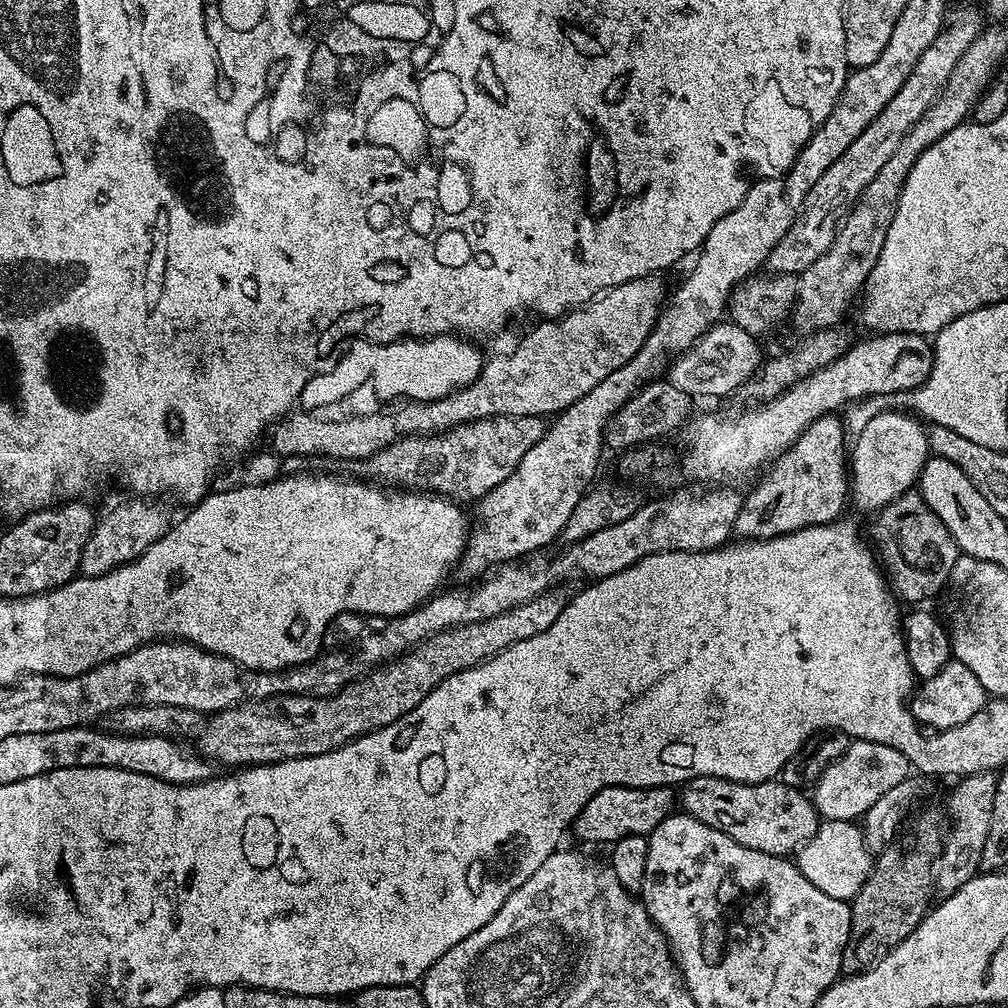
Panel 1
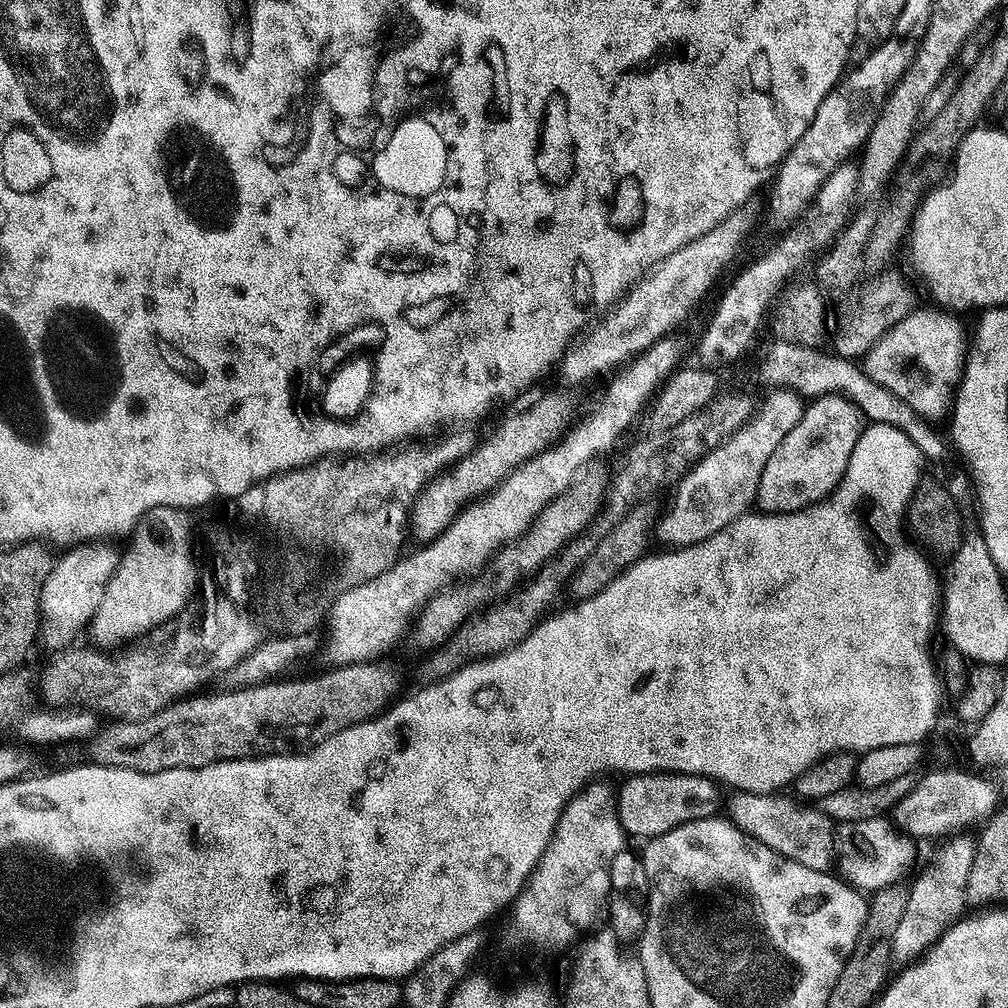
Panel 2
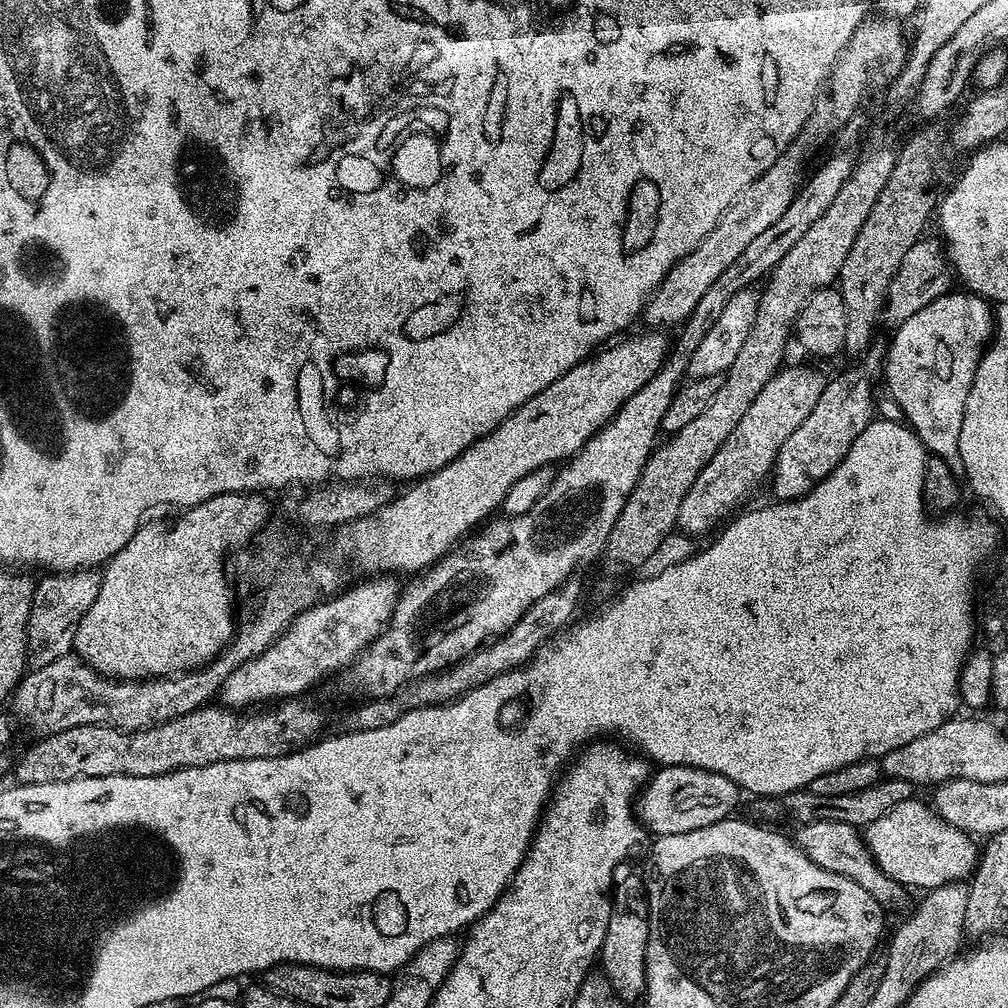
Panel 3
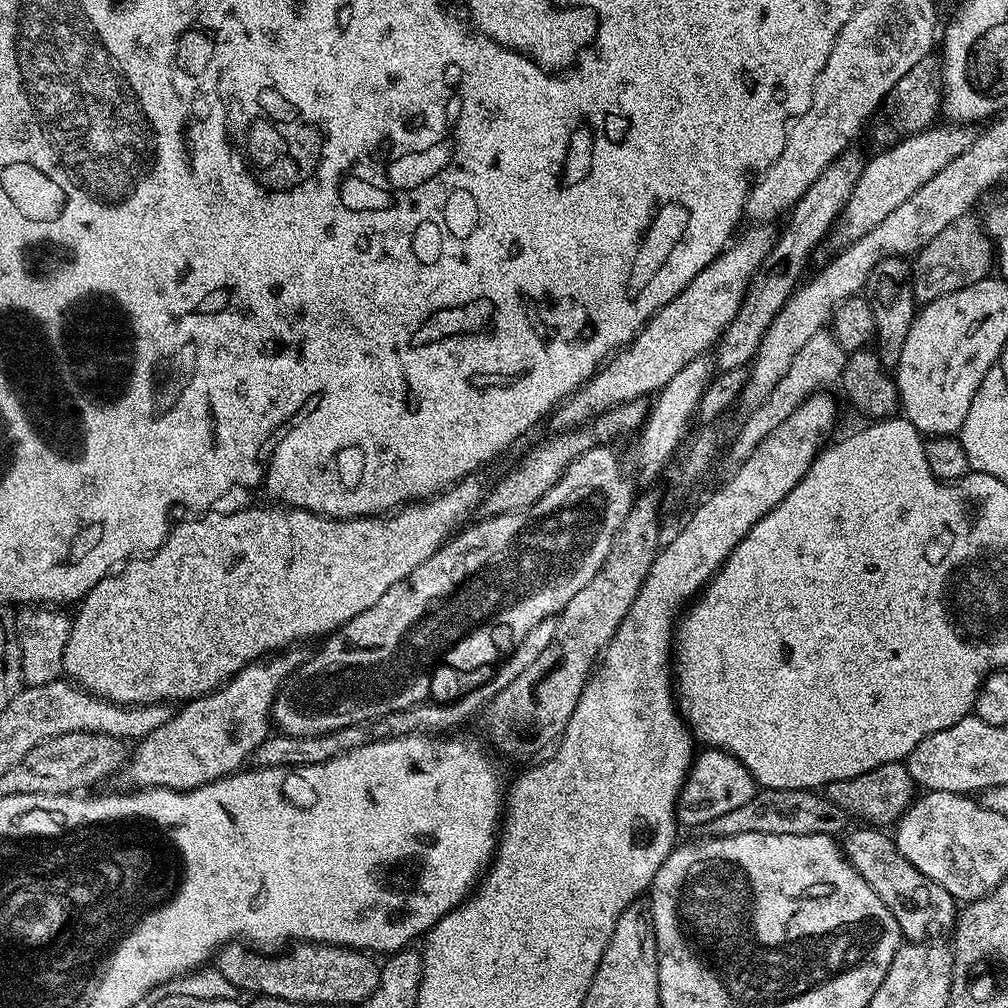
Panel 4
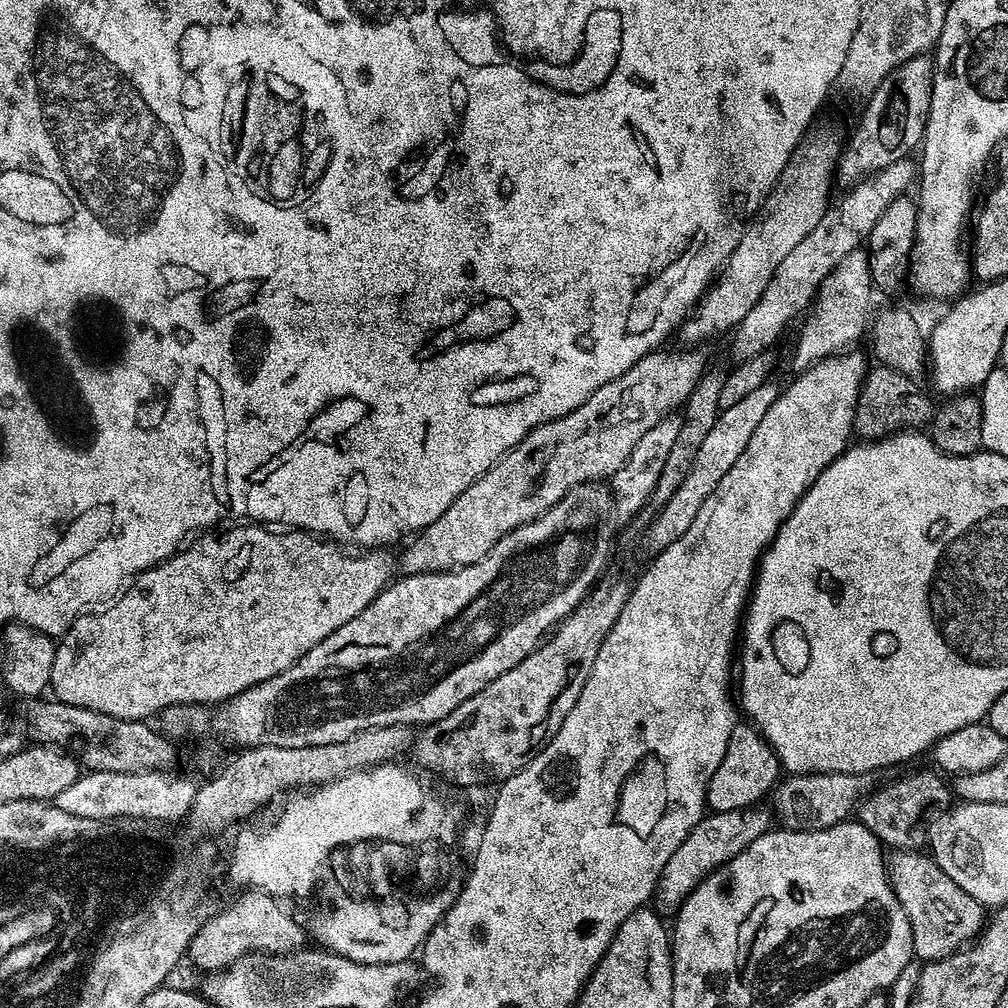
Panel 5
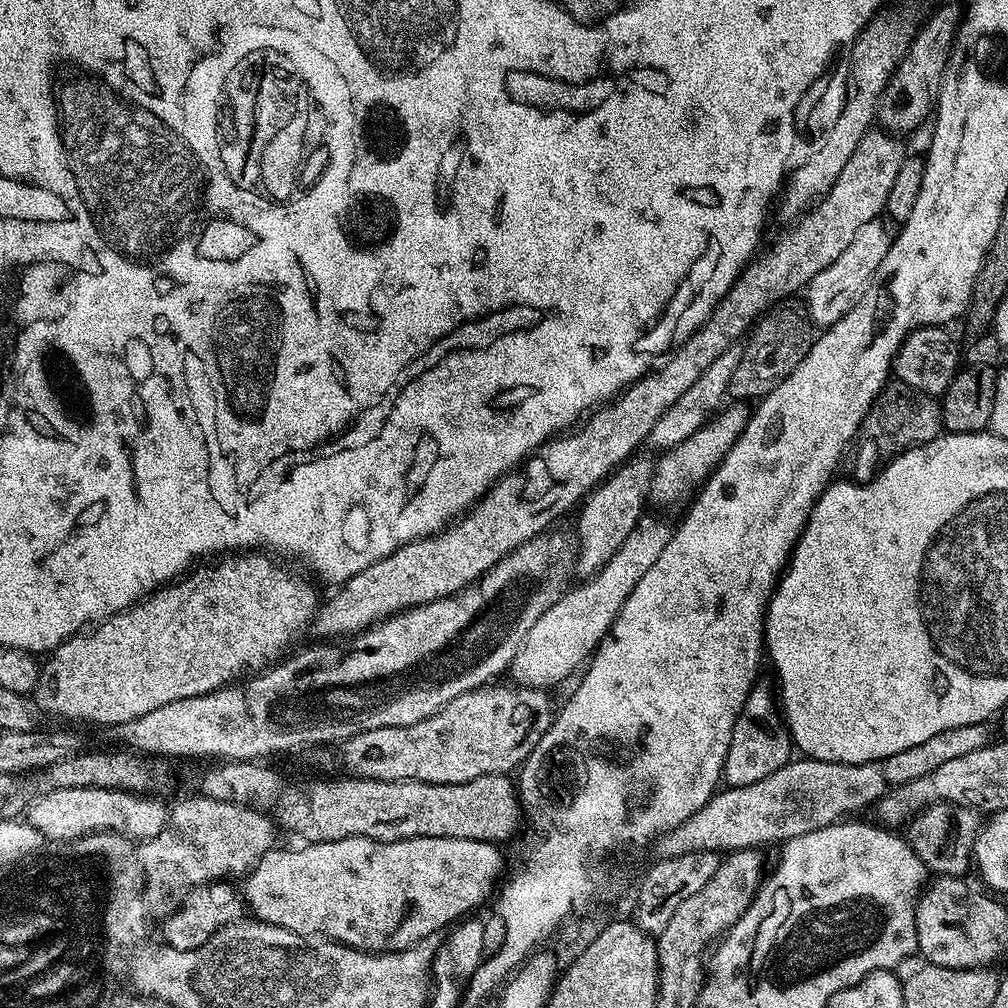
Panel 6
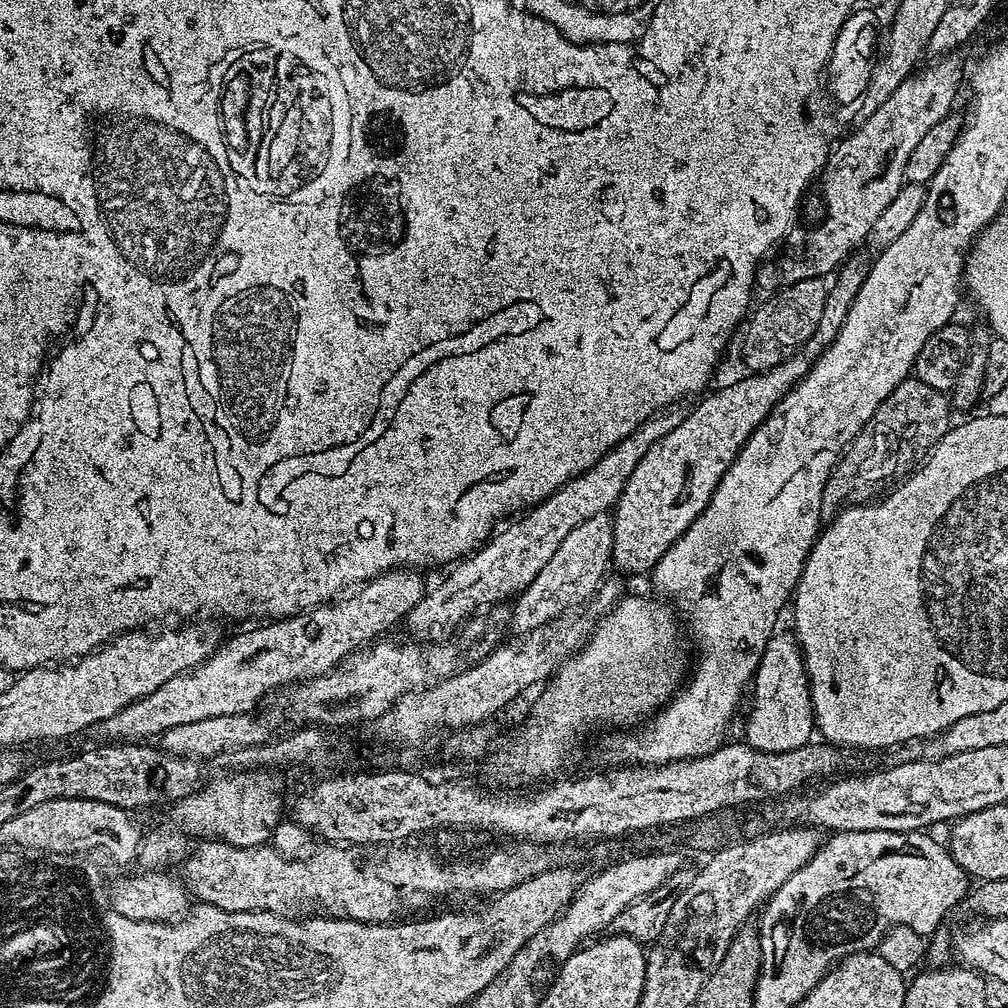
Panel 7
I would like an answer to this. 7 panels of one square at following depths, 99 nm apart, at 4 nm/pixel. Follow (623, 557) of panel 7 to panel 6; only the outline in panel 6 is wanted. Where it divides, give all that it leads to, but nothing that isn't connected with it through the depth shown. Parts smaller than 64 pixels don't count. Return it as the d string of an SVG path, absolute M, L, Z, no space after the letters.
M744 402L730 404L717 412L715 417L707 424L703 424L697 432L690 434L690 438L686 438L678 446L667 449L661 455L664 457L660 461L658 459L655 461L651 486L648 491L651 503L653 500L656 504L672 504L675 500L682 499L688 491L691 493L697 486L703 485L704 481L712 475L712 469L724 459L724 455L731 450L734 442L748 424L749 405Z

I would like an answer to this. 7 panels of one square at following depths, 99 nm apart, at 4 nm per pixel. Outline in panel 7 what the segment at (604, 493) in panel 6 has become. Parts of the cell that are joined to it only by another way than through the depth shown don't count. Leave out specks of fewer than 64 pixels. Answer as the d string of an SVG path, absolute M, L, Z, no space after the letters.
M608 514L590 518L589 521L582 522L582 526L570 530L570 534L566 534L566 539L562 541L562 546L558 546L558 551L550 557L550 562L546 562L546 566L538 570L538 578L534 578L534 582L530 582L530 586L526 586L515 597L510 608L511 627L520 631L517 633L527 634L556 623L560 617L579 609L576 608L579 604L584 604L587 600L589 603L609 575L613 542L612 516Z

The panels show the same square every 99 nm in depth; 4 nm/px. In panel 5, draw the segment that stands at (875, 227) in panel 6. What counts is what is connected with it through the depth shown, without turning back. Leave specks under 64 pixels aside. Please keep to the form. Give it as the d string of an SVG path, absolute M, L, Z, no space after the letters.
M859 247L846 254L846 258L842 258L831 274L821 282L820 291L816 293L814 307L811 309L812 316L803 317L804 325L801 326L800 337L796 340L796 357L792 360L796 370L811 368L819 360L835 356L855 345L852 343L859 338L860 331L863 328L865 331L866 328L864 315L868 312L872 292L874 293L874 285L868 265L868 254L863 247Z

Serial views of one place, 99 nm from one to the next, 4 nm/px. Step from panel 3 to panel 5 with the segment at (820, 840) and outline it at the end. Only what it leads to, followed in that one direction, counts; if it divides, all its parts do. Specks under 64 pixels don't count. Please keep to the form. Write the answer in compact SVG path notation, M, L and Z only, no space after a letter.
M892 850L887 853L886 867L888 881L892 884L894 894L910 922L912 951L921 961L946 958L979 936L980 929L986 923L984 905L978 903L974 898L970 898L970 894L966 894L966 890L962 890L962 886L958 886L958 882L954 882L954 878L950 878L950 874L946 874L936 865L936 861L932 859L931 855L920 850Z

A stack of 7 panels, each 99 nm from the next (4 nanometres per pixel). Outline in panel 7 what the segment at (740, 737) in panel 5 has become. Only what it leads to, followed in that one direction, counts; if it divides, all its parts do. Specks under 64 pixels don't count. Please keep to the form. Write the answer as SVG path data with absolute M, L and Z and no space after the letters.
M773 634L766 642L762 662L752 675L748 721L744 724L743 739L755 752L785 752L809 743L814 736L812 699L808 693L808 675L804 669L804 655L795 635Z

